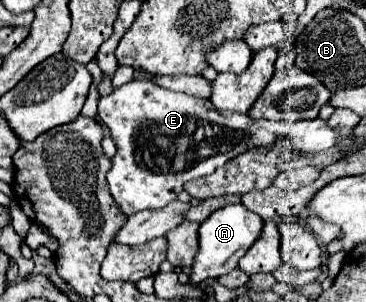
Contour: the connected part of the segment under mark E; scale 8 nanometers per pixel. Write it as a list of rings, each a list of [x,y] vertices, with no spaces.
[[[129,81],[99,99],[97,115],[107,125],[117,153],[111,159],[107,183],[111,195],[127,217],[143,209],[159,209],[177,199],[183,183],[205,177],[249,149],[271,147],[287,139],[297,153],[319,153],[335,145],[335,131],[325,119],[267,121],[241,113],[219,113],[209,99],[169,91],[153,81]]]

